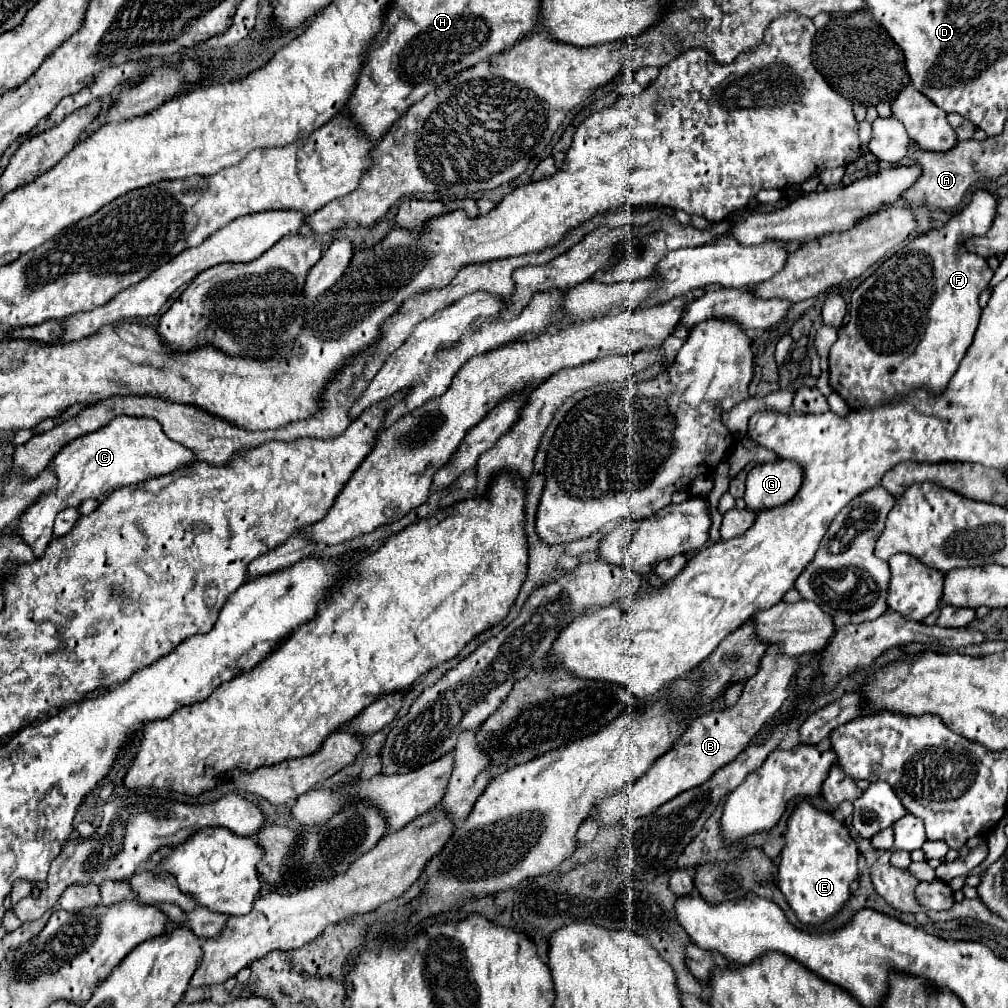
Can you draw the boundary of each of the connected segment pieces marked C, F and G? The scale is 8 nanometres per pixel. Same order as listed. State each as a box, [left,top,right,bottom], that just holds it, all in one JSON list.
[[12,416,196,558],[830,190,996,410],[746,458,804,510]]

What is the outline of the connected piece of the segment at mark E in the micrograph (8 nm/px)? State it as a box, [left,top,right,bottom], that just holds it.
[776,800,858,924]

